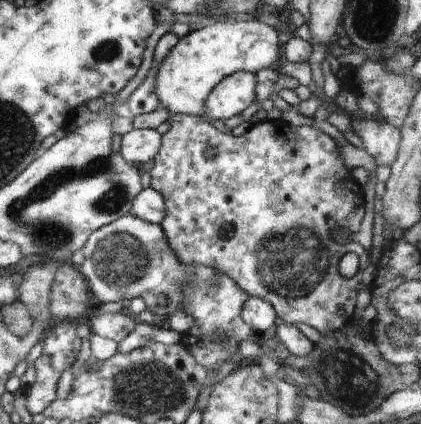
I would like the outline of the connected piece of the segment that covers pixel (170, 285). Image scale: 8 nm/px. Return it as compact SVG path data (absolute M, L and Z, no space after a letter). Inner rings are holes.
M128 213L94 230L82 250L85 260L78 270L88 281L90 292L102 303L140 297L153 314L168 315L184 310L193 318L194 324L183 335L180 344L201 367L211 371L228 358L233 358L236 366L240 365L240 360L243 364L239 344L257 335L241 317L244 301L249 295L215 268L188 265L176 258L160 225ZM160 296L166 296L168 302L163 304Z

